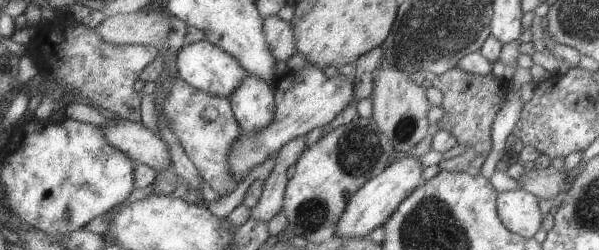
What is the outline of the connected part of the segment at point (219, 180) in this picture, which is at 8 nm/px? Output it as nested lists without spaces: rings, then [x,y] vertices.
[[[174,77],[173,80],[159,104],[159,109],[163,110],[169,129],[196,167],[201,180],[208,182],[212,190],[220,197],[226,196],[236,188],[227,156],[233,142],[241,133],[236,124],[229,97],[206,94],[190,86],[180,77]]]

